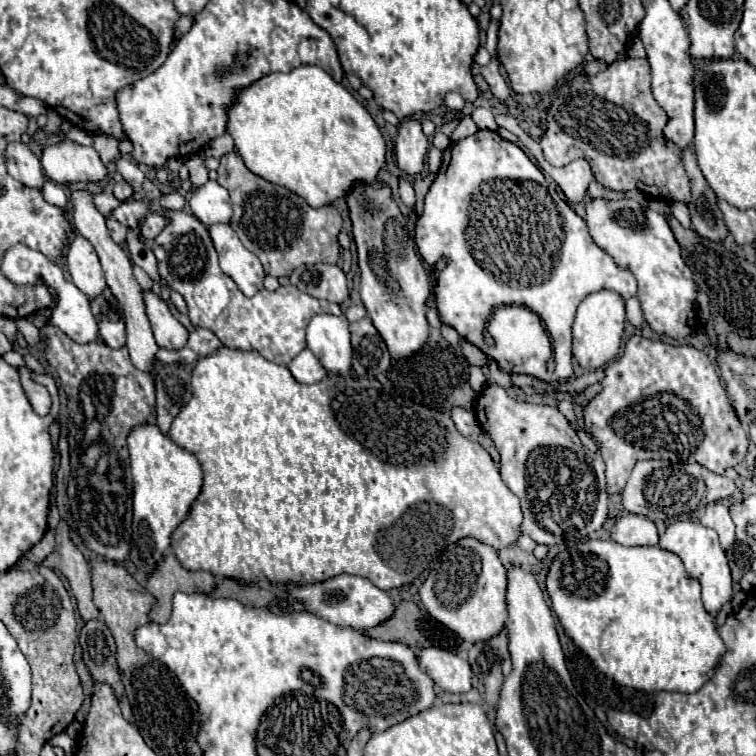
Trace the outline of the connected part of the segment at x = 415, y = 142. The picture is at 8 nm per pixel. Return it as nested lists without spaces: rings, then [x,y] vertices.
[[[407,120],[399,128],[395,158],[401,174],[419,174],[429,150],[429,138],[421,132],[419,120]]]

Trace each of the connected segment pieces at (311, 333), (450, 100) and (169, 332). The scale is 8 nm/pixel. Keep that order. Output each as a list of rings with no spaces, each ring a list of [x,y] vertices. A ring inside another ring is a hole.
[[[333,314],[315,316],[307,328],[307,348],[319,358],[327,372],[349,372],[353,350],[347,318]]]
[[[450,92],[444,98],[444,106],[449,111],[461,111],[465,105],[465,101],[457,92]]]
[[[147,292],[145,294],[145,308],[147,308],[147,316],[151,320],[151,328],[153,328],[159,348],[181,350],[187,344],[189,332],[171,314],[169,306],[155,292]]]

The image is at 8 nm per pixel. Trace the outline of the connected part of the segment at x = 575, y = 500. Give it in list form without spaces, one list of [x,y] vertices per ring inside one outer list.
[[[491,384],[487,386],[475,402],[475,416],[485,432],[489,432],[493,444],[501,454],[501,478],[513,494],[521,498],[523,510],[523,534],[529,534],[537,544],[545,546],[573,546],[579,540],[585,540],[591,532],[599,530],[609,516],[609,494],[605,484],[605,462],[595,456],[581,444],[575,428],[567,418],[551,406],[517,402],[507,396],[507,392]]]

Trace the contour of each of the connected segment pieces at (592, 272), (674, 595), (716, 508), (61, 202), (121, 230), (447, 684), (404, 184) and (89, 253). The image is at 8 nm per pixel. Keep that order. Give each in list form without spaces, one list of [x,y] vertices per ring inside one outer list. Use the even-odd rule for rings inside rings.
[[[479,130],[443,152],[441,168],[425,196],[425,210],[415,226],[415,244],[421,258],[435,270],[435,304],[441,322],[455,328],[461,338],[479,350],[487,350],[485,342],[481,342],[481,332],[491,312],[501,304],[527,306],[545,322],[553,338],[555,370],[551,382],[565,382],[573,376],[571,326],[579,302],[599,290],[613,290],[623,298],[637,294],[637,282],[631,270],[619,266],[591,240],[585,220],[569,208],[555,186],[549,186],[527,154],[491,130]]]
[[[589,540],[589,542],[579,542],[569,550],[563,550],[555,556],[549,574],[547,574],[547,592],[551,598],[551,606],[553,612],[559,616],[567,636],[593,660],[593,664],[607,674],[609,678],[613,678],[615,682],[619,682],[621,686],[631,686],[643,692],[659,692],[659,690],[667,690],[667,692],[681,692],[681,694],[693,694],[697,692],[703,684],[707,684],[715,672],[715,666],[719,666],[723,654],[725,654],[725,646],[723,640],[719,638],[717,632],[717,624],[715,618],[705,610],[703,602],[701,602],[701,586],[699,582],[695,582],[695,578],[691,578],[681,562],[681,558],[673,552],[667,552],[659,546],[637,546],[637,548],[627,548],[627,546],[619,546],[613,540]]]
[[[711,502],[705,508],[705,514],[701,518],[703,526],[709,526],[717,530],[721,546],[727,550],[735,542],[735,524],[729,516],[729,508],[723,502]]]
[[[47,180],[41,192],[43,192],[43,196],[45,196],[45,200],[47,200],[49,204],[55,204],[55,206],[63,206],[63,208],[65,208],[65,204],[67,204],[67,196],[65,196],[65,190],[61,190],[59,184]]]
[[[107,218],[107,228],[111,232],[111,238],[119,244],[119,246],[125,246],[125,238],[127,238],[127,228],[115,220],[109,220]]]
[[[423,648],[417,652],[421,668],[433,678],[433,682],[445,692],[463,694],[471,690],[471,666],[455,652],[443,648]]]
[[[405,178],[399,180],[399,196],[401,196],[403,204],[405,204],[409,210],[415,210],[415,190],[413,190],[413,186],[411,186]]]
[[[75,236],[69,244],[67,270],[71,274],[73,284],[89,298],[99,296],[107,288],[97,252],[91,242],[87,242],[83,236]]]

